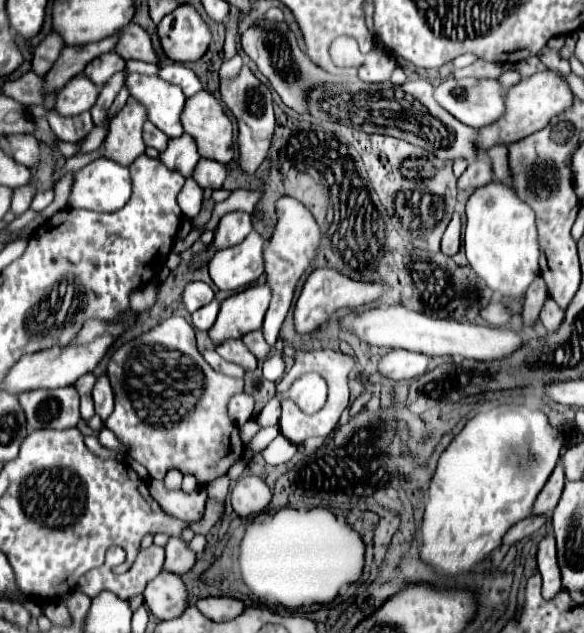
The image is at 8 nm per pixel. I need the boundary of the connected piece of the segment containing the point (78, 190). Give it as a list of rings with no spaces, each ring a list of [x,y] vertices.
[[[98,158],[92,164],[76,172],[76,180],[72,186],[72,194],[68,198],[68,206],[88,208],[96,212],[116,212],[130,200],[130,196],[132,196],[132,178],[130,178],[128,166],[122,166],[108,158]]]

